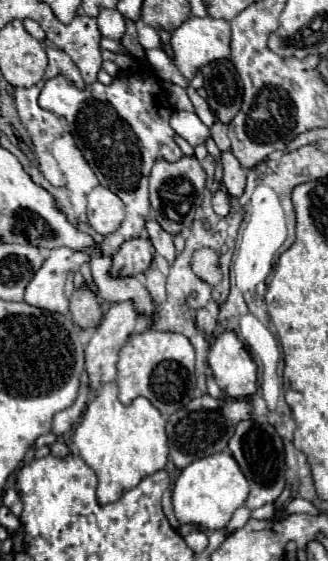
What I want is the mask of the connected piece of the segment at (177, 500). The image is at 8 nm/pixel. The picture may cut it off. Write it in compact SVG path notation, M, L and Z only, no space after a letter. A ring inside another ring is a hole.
M214 454L192 462L182 470L172 490L174 514L180 524L196 524L206 530L226 528L234 510L240 508L248 498L248 482L240 472L236 460L228 454Z

